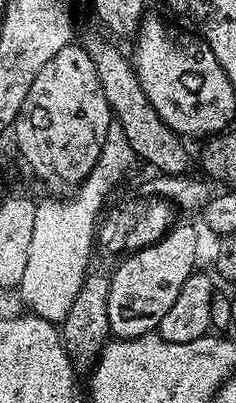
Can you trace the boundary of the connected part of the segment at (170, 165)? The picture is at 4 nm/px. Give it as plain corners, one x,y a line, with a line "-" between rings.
102,38
85,39
84,45
88,56
92,56
92,64
96,64
96,76
100,80
100,88
104,88
104,96
110,105
110,113
120,124
124,130
124,136
127,137
128,144
134,150
135,155
139,159
141,157
150,166
155,166
155,171
162,174
184,174
191,169
190,167
190,154
186,151
187,143
174,131
168,128
168,124
164,124
164,120
160,120
160,116
152,104
148,104
148,96
144,96
144,88
140,88
140,82
134,72
131,59
126,58
113,46
113,41
105,42

